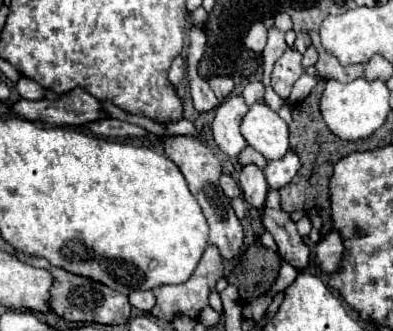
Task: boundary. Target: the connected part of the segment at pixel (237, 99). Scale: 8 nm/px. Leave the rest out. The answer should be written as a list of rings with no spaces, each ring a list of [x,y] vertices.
[[[241,95],[227,97],[215,111],[215,143],[217,147],[227,153],[229,157],[237,157],[245,147],[247,141],[243,139],[239,125],[245,117],[249,107],[245,105],[245,99]]]

